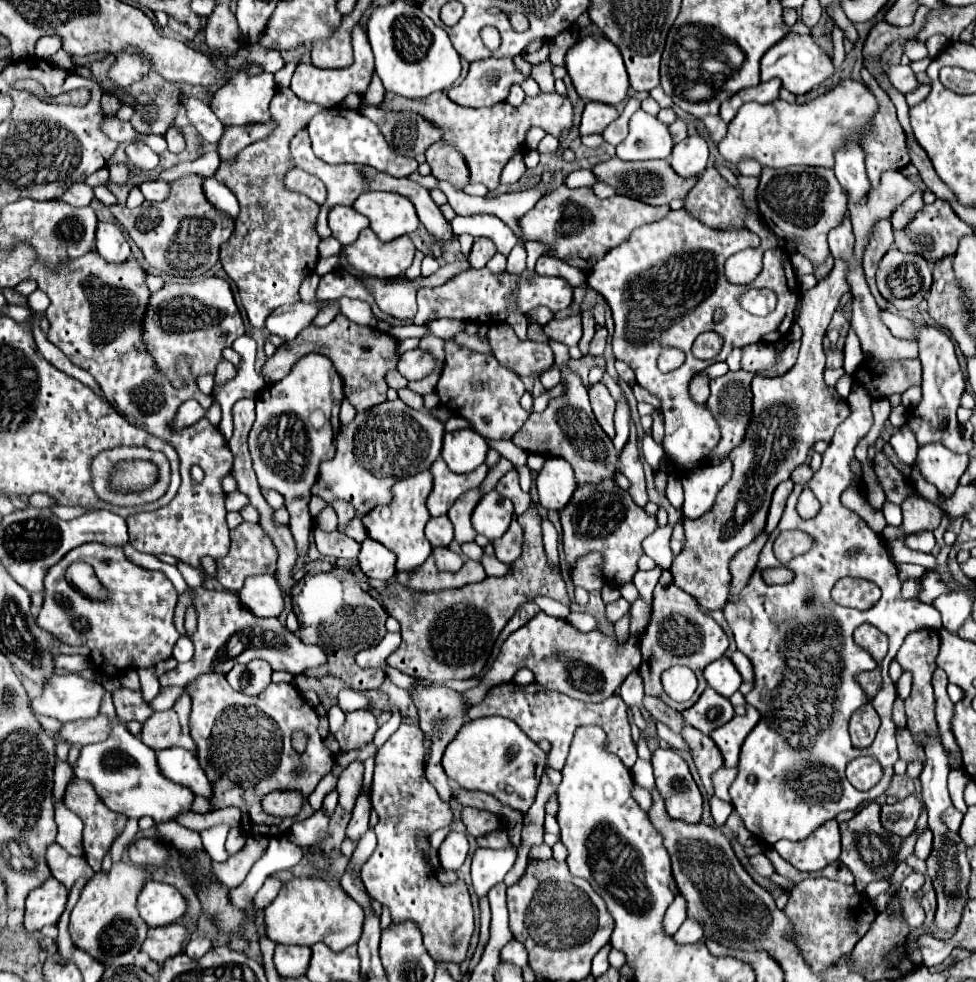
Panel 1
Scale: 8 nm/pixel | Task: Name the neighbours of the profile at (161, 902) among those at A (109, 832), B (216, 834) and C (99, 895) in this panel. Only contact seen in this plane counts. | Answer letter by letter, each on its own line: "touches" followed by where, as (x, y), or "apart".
A: apart
B: apart
C: touches (137, 908)

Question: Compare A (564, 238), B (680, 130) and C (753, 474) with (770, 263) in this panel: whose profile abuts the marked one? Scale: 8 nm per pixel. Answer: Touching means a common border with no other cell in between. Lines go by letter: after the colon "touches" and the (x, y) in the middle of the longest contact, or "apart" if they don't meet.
A: touches (626, 239)
B: apart
C: touches (797, 306)

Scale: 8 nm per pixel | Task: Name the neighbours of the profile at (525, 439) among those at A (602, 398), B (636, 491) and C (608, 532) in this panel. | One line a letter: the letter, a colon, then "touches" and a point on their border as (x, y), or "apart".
A: touches (595, 417)
B: touches (617, 461)
C: touches (597, 482)

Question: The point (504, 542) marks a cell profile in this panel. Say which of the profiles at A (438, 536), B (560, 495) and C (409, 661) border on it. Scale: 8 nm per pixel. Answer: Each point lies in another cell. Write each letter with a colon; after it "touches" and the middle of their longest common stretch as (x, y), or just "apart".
A: apart
B: apart
C: touches (523, 539)

